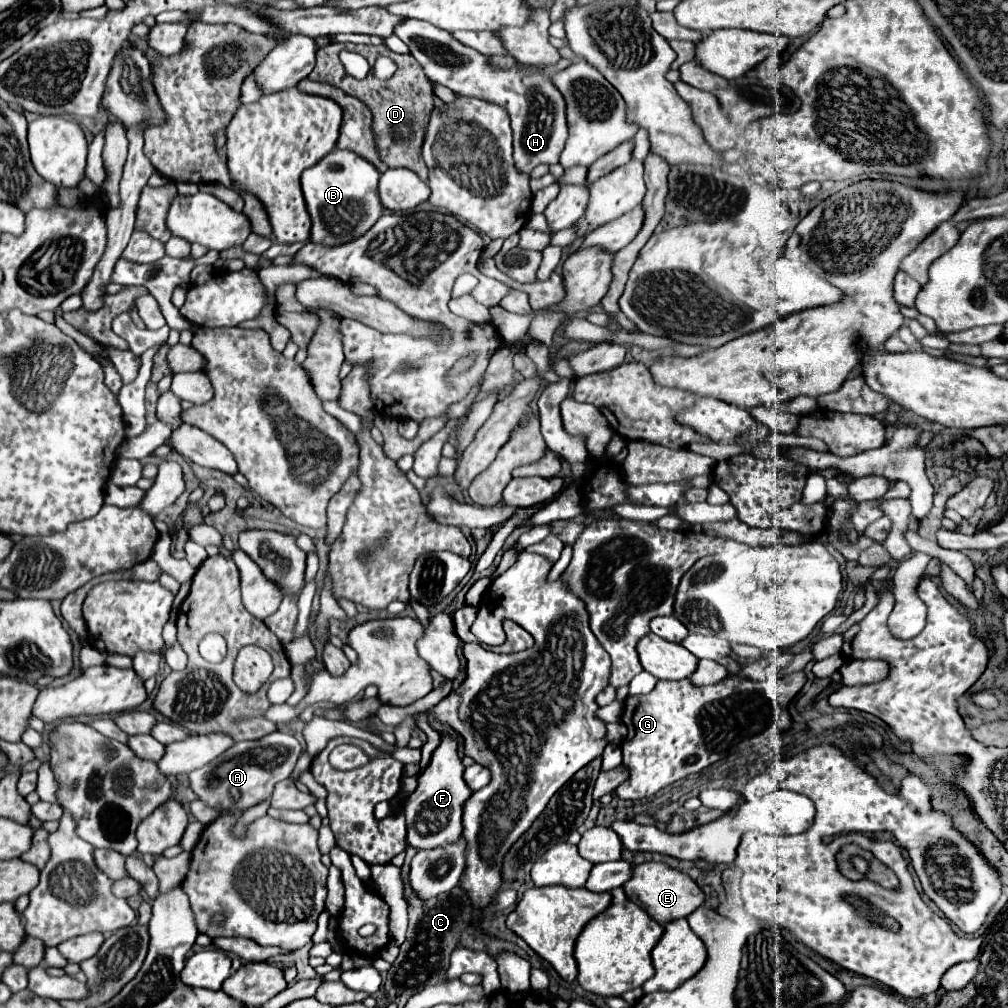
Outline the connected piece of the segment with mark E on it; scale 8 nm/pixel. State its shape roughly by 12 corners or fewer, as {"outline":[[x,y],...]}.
{"outline":[[657,861],[623,885],[659,925],[705,901],[689,875]]}

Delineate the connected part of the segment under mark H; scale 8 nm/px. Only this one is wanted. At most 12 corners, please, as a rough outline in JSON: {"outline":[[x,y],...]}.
{"outline":[[419,19],[393,31],[433,83],[503,105],[513,161],[559,163],[565,101],[553,69],[495,71]]}

